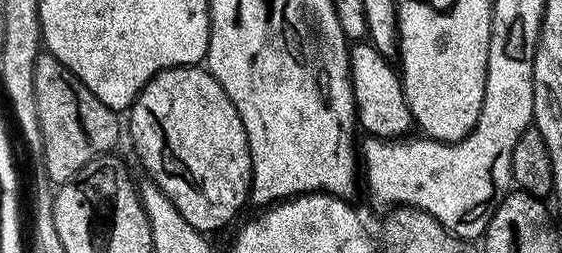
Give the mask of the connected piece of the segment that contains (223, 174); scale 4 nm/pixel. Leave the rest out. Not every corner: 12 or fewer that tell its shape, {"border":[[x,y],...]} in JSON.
{"border":[[204,66],[159,72],[136,156],[199,232],[250,200],[242,118]]}

